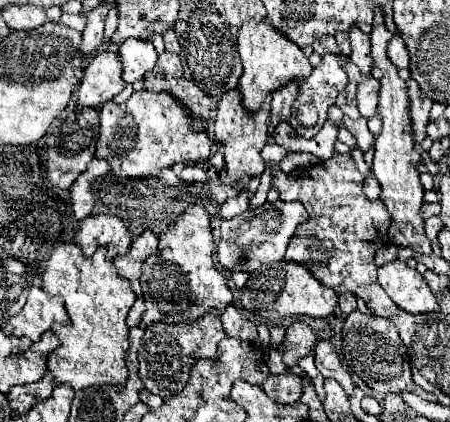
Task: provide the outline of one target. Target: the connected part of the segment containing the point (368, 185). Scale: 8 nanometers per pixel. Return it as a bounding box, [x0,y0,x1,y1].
[363,175,381,201]

